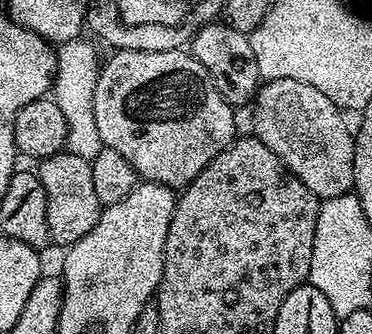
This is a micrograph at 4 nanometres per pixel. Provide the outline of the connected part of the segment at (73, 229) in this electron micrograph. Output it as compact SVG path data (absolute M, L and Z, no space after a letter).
M67 149L59 151L49 159L41 159L38 163L38 174L42 181L42 189L46 189L46 225L48 238L60 249L73 247L94 225L98 225L98 217L102 204L98 201L98 193L94 190L94 173L89 160L78 157Z

